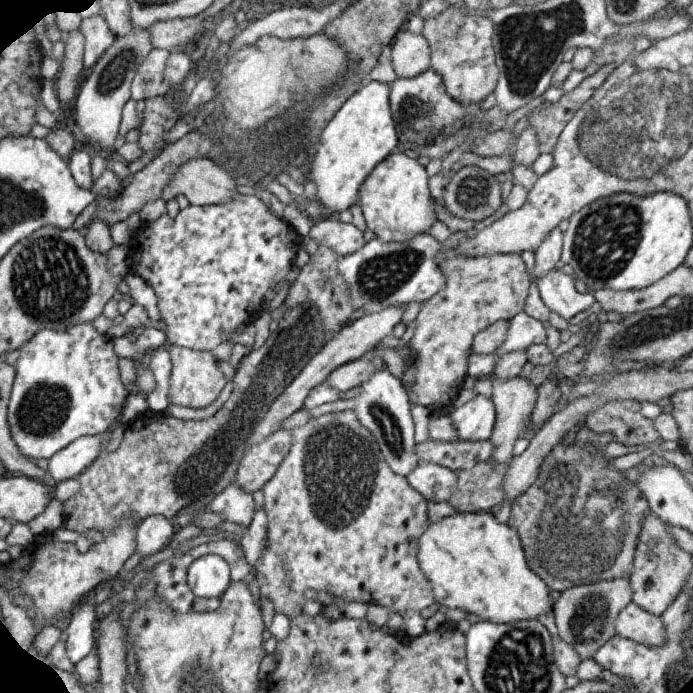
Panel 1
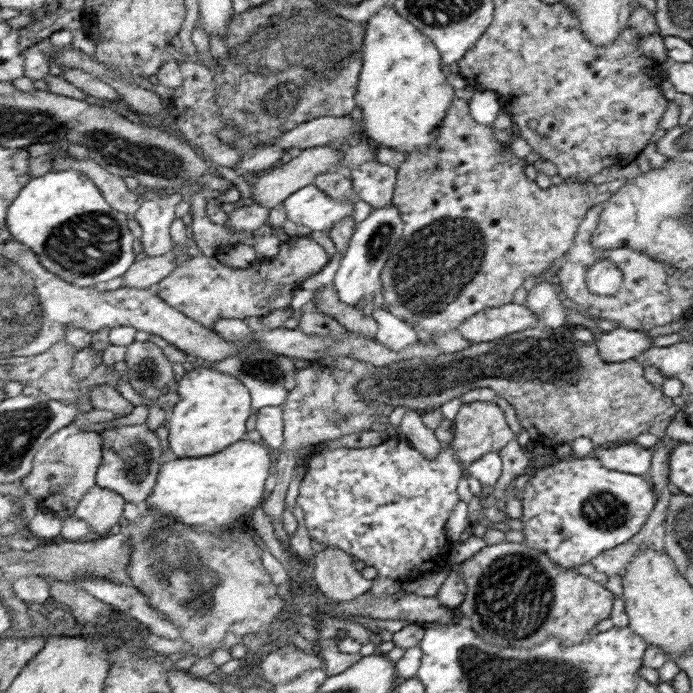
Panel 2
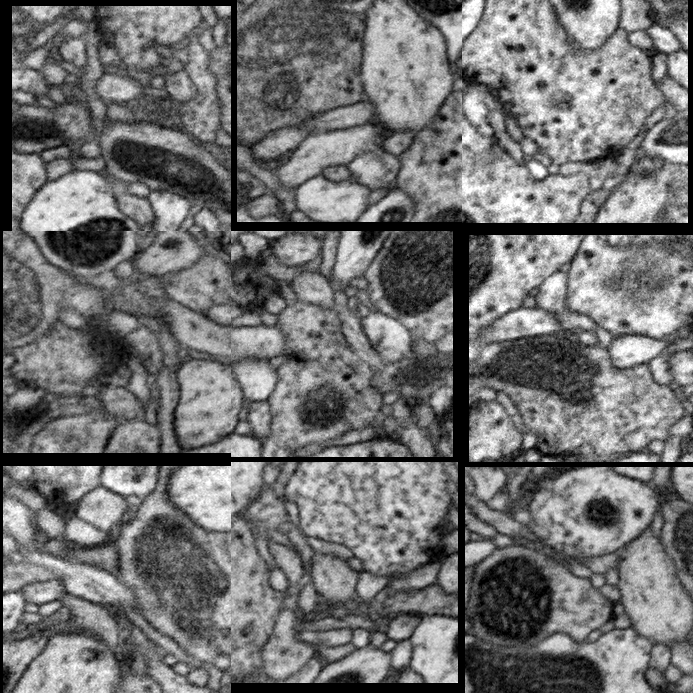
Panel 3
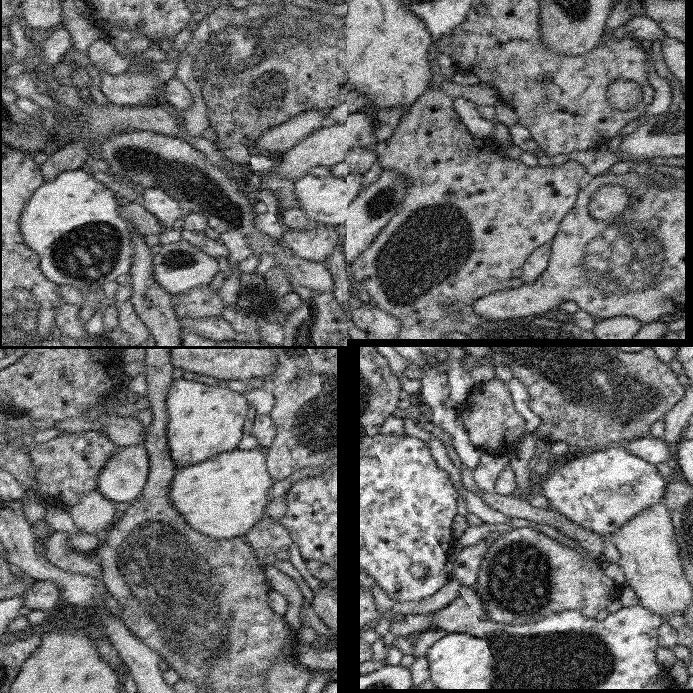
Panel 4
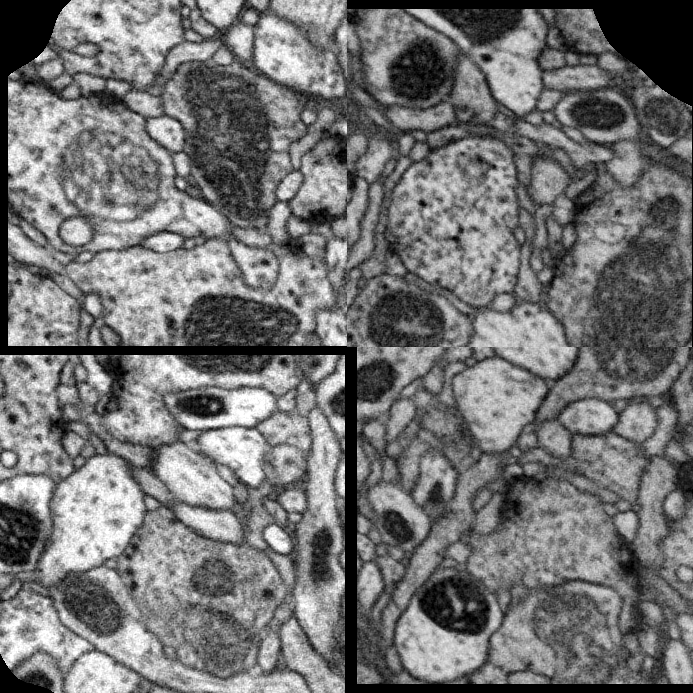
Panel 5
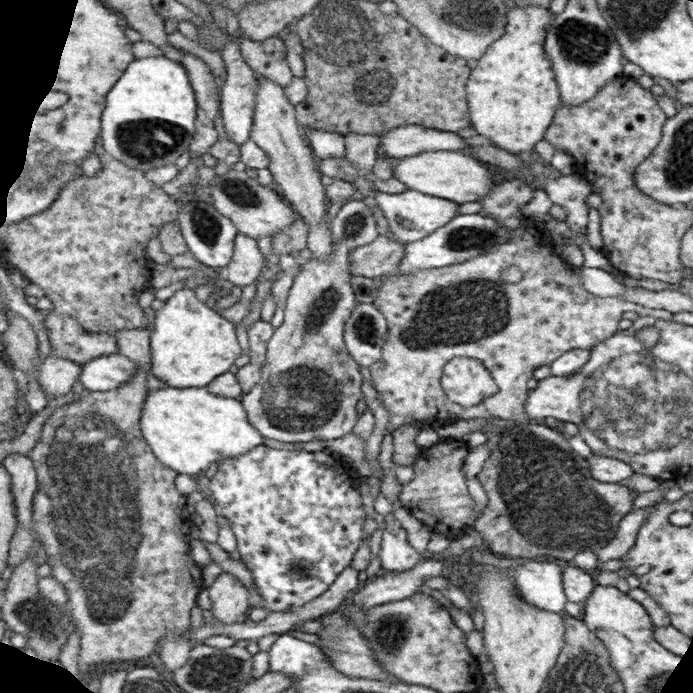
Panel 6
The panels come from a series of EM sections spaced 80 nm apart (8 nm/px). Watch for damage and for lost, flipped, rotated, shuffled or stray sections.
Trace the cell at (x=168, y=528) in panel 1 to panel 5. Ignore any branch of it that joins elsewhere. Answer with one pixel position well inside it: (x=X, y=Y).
(x=169, y=133)

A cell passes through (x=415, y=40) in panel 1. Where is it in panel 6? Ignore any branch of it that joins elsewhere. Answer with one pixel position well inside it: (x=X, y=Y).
(x=59, y=377)

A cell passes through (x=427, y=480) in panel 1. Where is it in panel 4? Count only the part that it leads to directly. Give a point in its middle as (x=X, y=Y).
(x=358, y=160)

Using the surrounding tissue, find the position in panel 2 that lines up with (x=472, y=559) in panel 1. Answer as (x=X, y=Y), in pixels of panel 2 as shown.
(x=403, y=106)

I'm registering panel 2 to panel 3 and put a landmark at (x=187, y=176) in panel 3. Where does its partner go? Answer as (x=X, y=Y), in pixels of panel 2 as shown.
(x=176, y=170)

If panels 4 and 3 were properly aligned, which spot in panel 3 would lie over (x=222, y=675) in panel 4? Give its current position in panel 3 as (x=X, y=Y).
(x=230, y=668)

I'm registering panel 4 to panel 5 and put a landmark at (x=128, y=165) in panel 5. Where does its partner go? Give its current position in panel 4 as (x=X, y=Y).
(x=619, y=281)

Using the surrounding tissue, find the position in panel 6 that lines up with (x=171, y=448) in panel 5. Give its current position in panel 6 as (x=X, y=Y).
(x=467, y=191)

